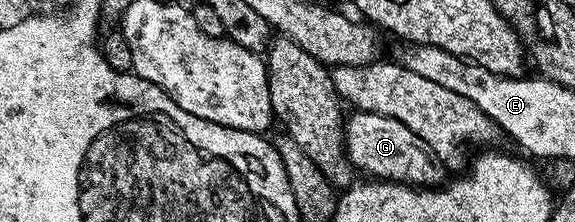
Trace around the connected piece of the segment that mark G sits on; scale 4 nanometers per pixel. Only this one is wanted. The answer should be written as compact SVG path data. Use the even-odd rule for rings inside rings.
M357 111L354 114L343 125L343 148L349 164L356 170L363 169L373 179L400 181L402 185L418 187L437 187L446 180L446 166L411 127L403 127L399 119L382 113Z

